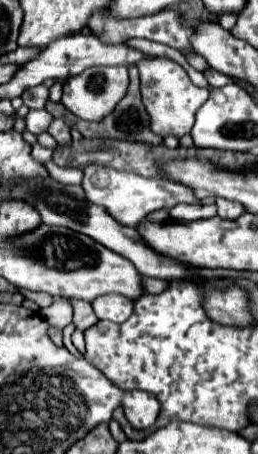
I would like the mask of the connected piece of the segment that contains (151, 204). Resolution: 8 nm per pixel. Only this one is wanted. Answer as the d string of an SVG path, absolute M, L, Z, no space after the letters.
M87 165L83 169L83 191L85 191L85 199L89 199L95 205L101 205L107 209L107 213L117 219L121 225L127 227L137 227L149 213L163 209L163 207L175 207L177 203L215 203L213 197L205 197L205 199L197 199L195 193L177 181L169 181L169 179L147 179L141 177L137 173L127 173L127 171L117 171L111 169L107 171L107 167L101 165Z

